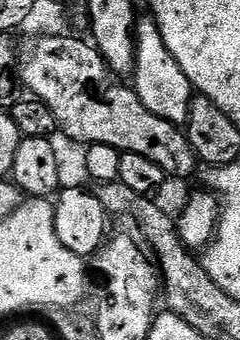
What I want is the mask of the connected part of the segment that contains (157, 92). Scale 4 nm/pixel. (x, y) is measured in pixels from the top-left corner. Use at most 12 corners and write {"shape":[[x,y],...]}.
{"shape":[[153,17],[134,32],[140,104],[185,127],[196,91]]}

